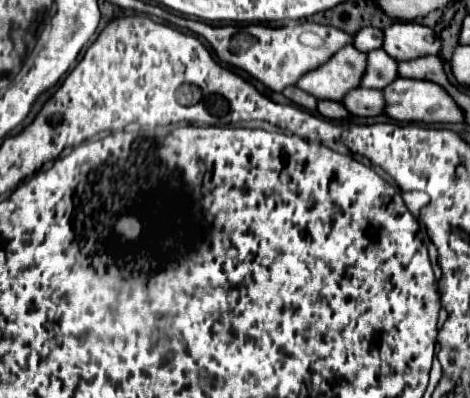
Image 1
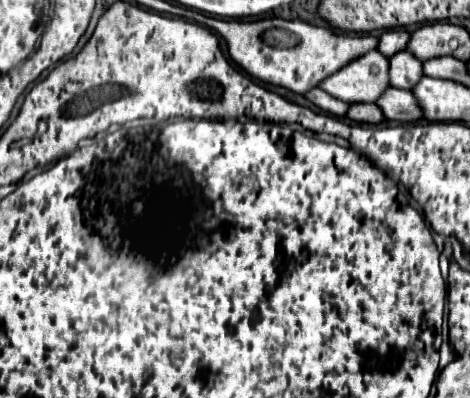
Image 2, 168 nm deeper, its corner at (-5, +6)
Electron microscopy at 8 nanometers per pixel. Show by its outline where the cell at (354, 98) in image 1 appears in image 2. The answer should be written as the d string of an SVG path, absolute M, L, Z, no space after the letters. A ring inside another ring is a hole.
M388 88L378 100L376 104L380 106L384 118L388 120L396 120L396 122L414 122L420 120L420 112L416 112L416 102L412 100L412 92L410 90L402 90L402 88Z

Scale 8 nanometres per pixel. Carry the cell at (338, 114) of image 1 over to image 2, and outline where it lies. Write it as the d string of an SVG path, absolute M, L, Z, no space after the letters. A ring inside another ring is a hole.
M360 102L358 104L350 104L346 116L350 120L354 120L354 122L370 122L370 124L376 124L376 122L384 120L380 108L376 104L366 104L366 102L362 102L362 104Z

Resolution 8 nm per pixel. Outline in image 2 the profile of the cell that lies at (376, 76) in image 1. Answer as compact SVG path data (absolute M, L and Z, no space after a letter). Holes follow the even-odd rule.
M408 50L396 52L394 56L388 58L388 62L390 62L390 72L388 72L390 86L410 90L412 84L420 80L422 60L416 60L416 56L412 56Z

